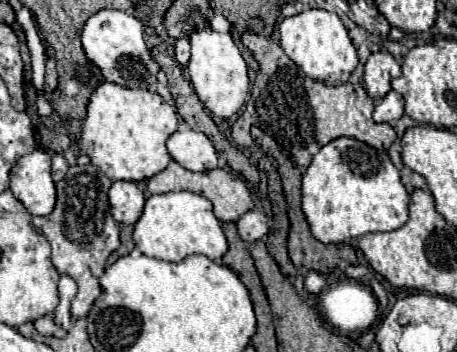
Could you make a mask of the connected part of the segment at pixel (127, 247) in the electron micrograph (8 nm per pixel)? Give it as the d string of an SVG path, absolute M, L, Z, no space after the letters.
M123 225L123 227L121 227L121 245L119 245L119 249L115 251L117 257L129 255L129 253L133 251L135 245L133 245L133 239L131 239L131 231L133 231L131 225Z

